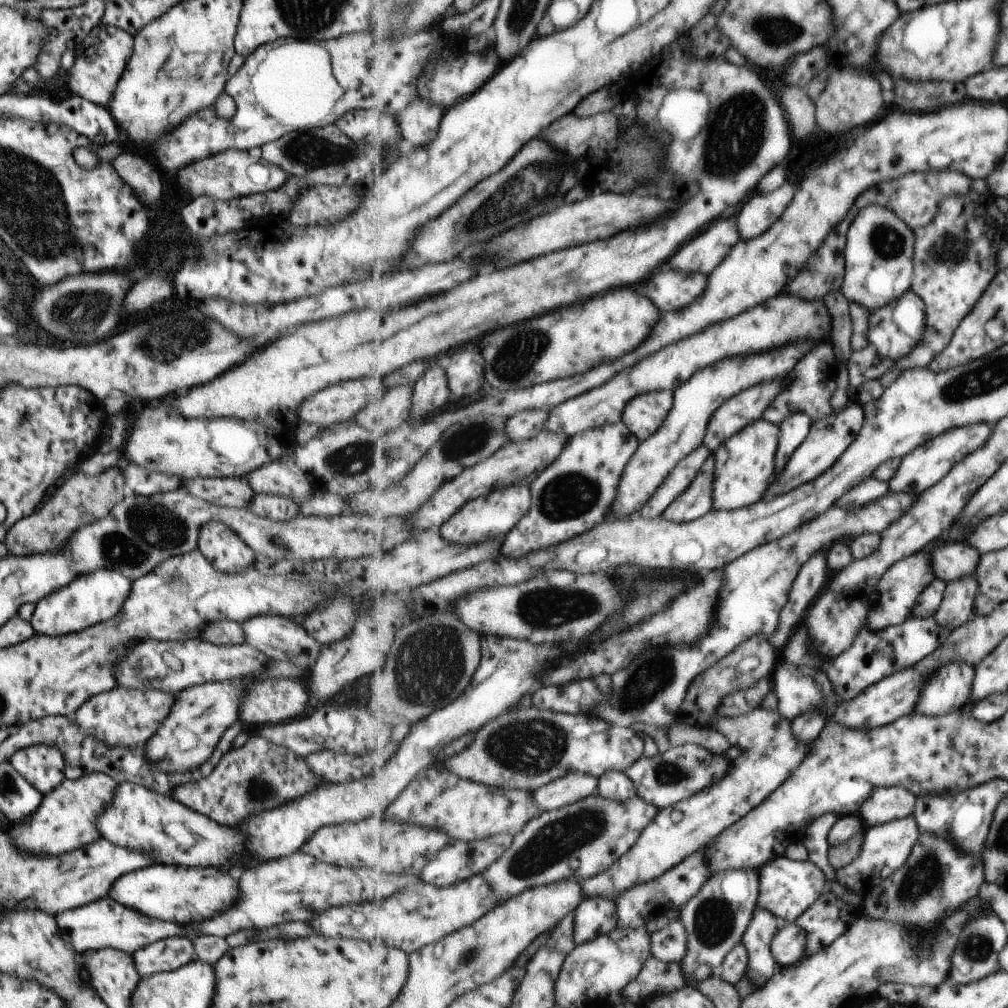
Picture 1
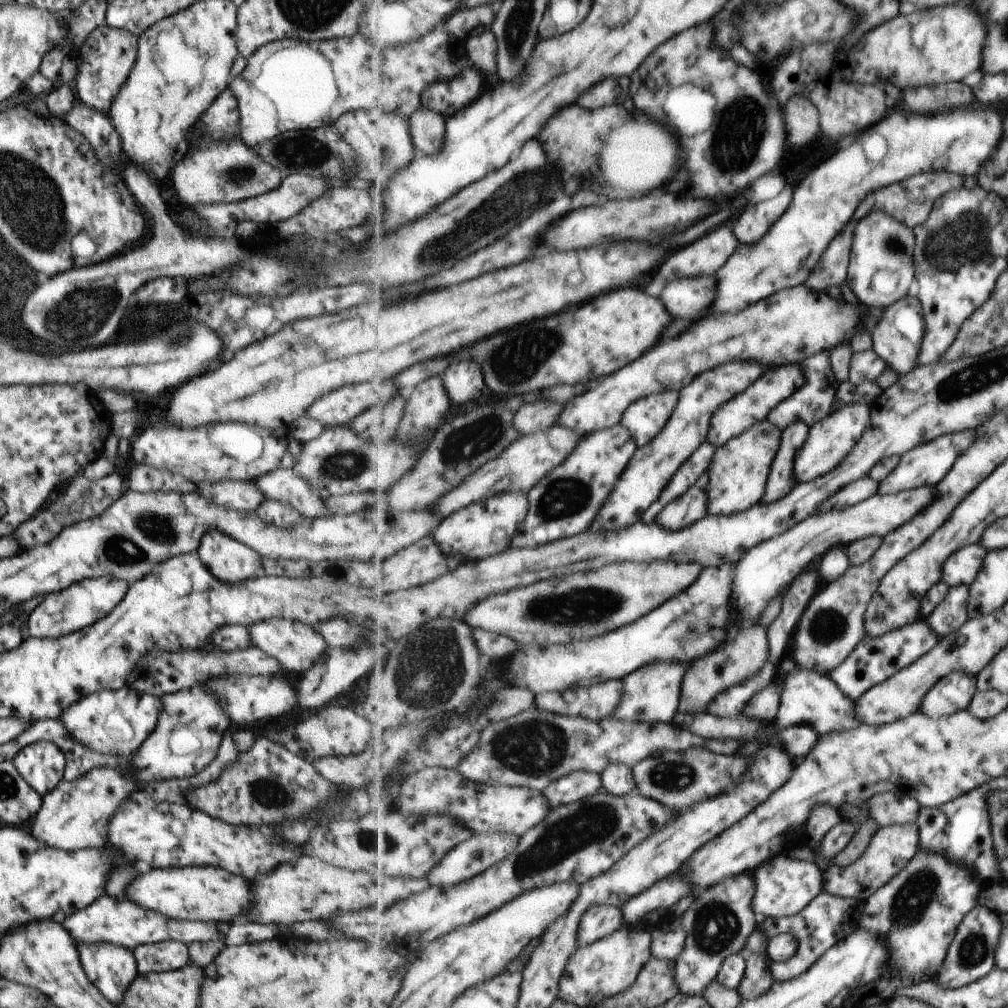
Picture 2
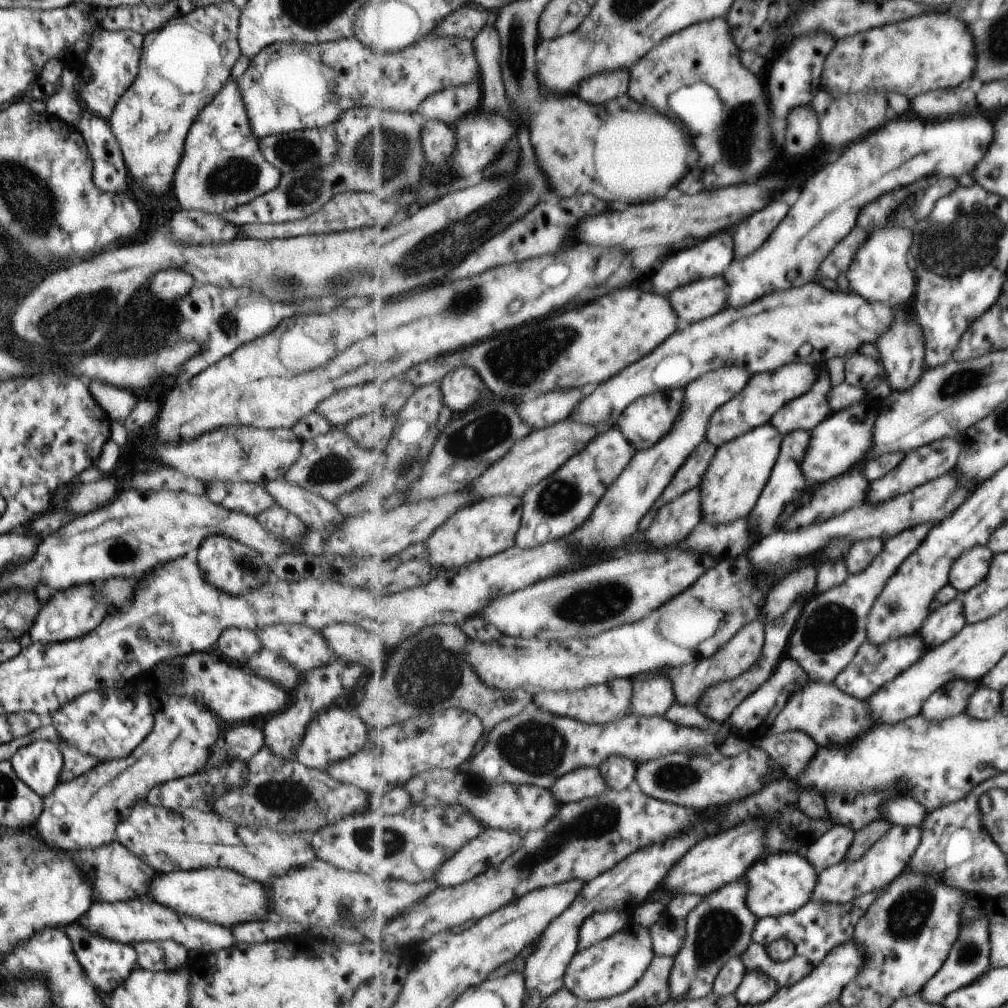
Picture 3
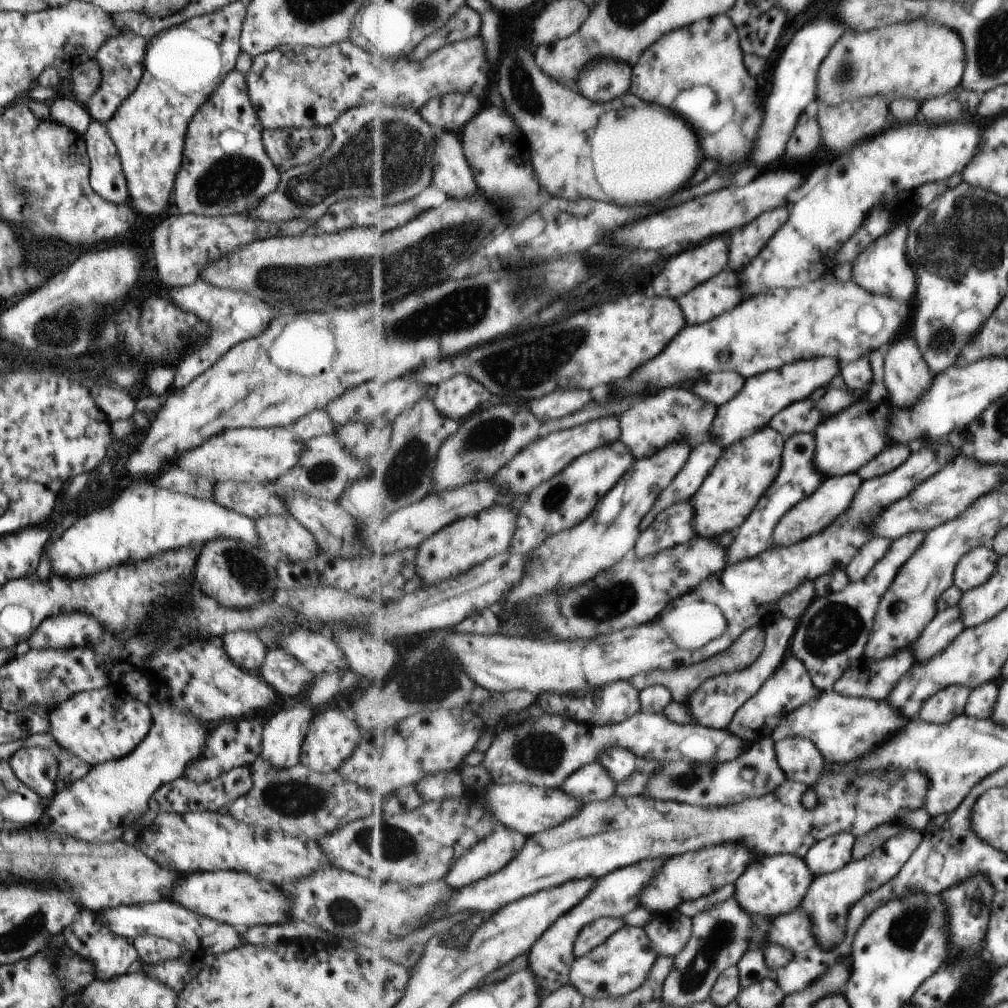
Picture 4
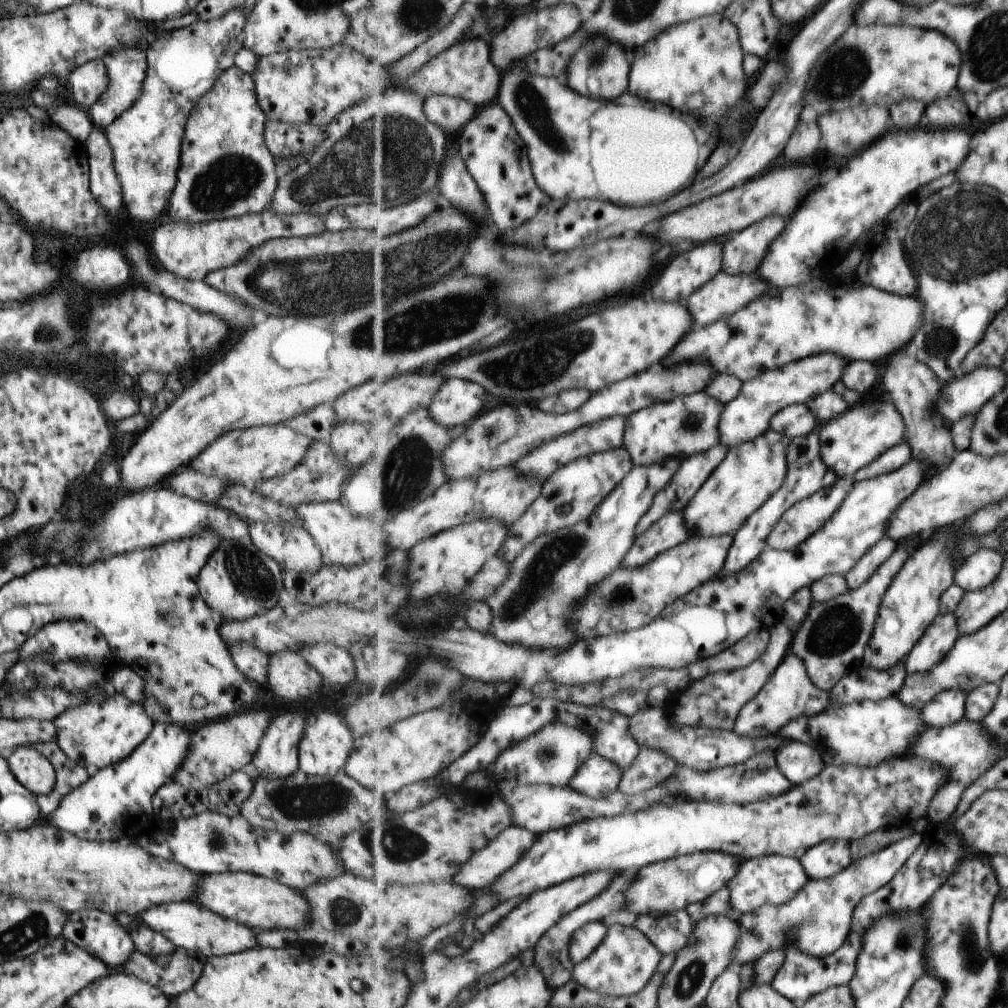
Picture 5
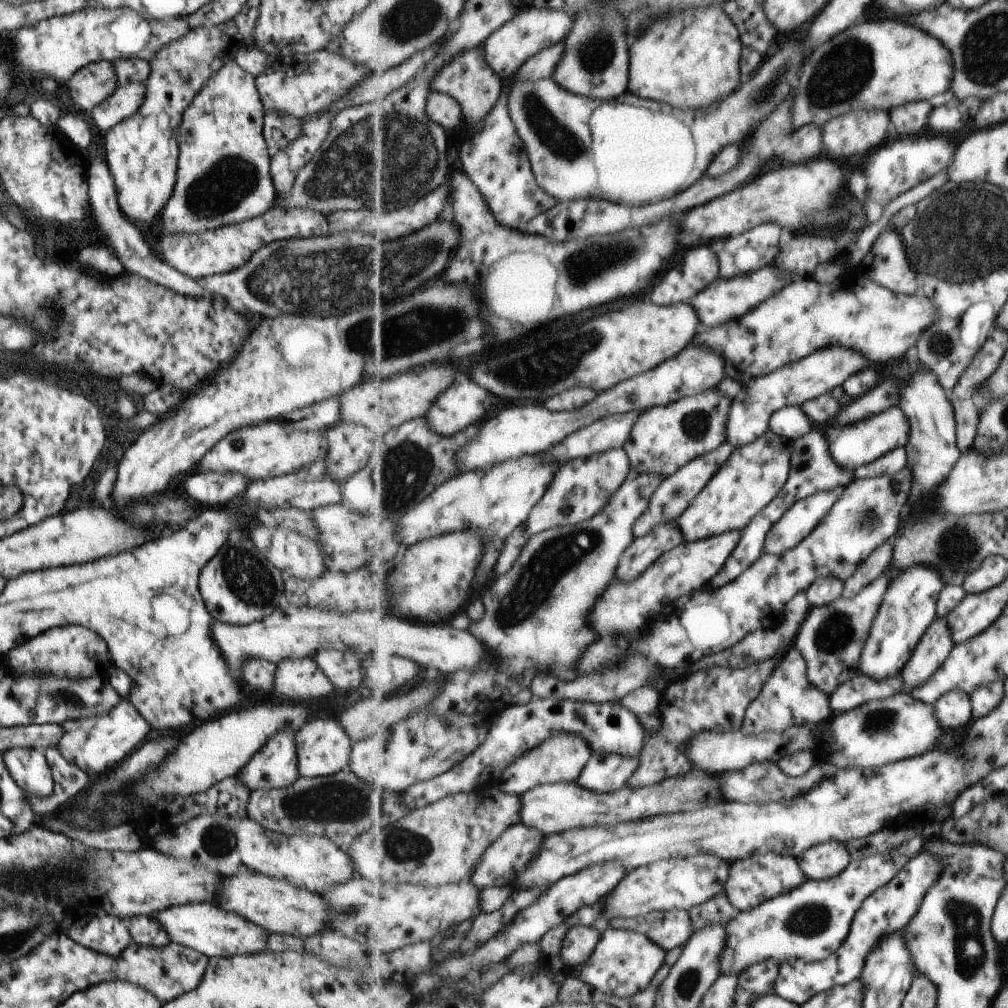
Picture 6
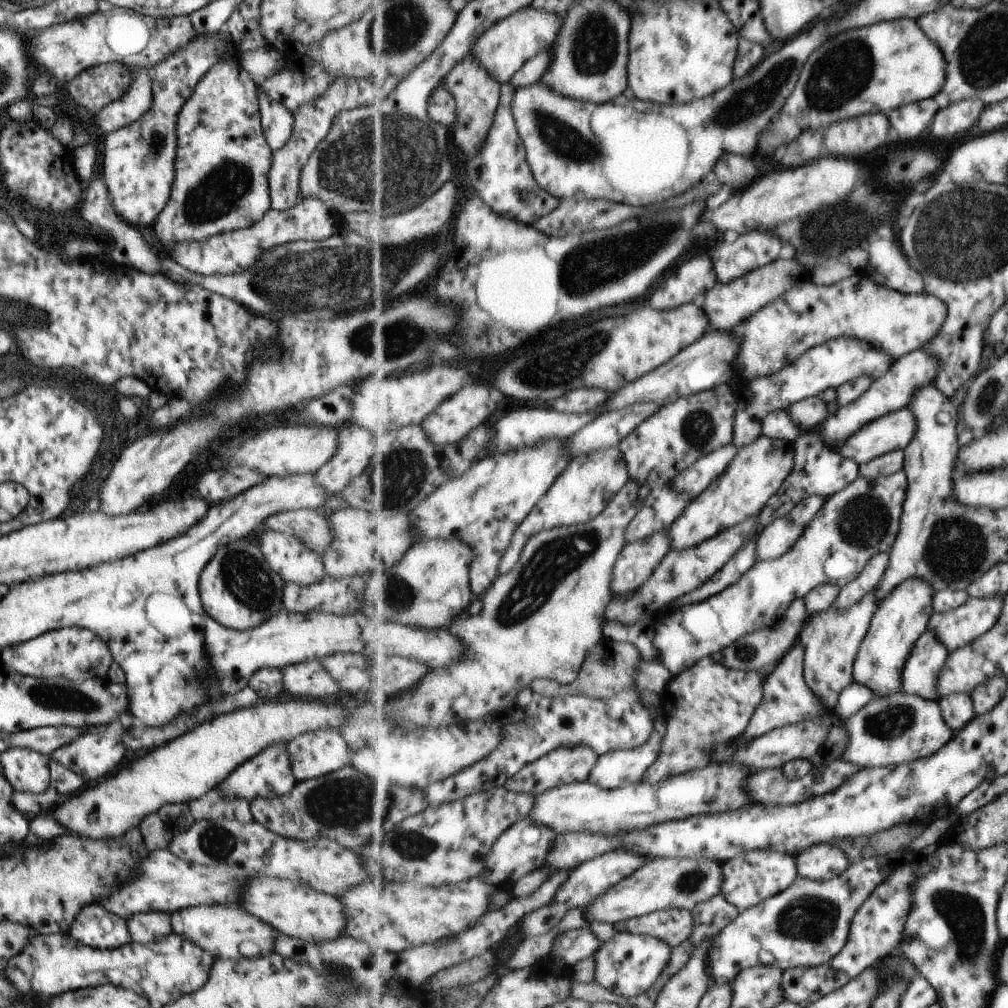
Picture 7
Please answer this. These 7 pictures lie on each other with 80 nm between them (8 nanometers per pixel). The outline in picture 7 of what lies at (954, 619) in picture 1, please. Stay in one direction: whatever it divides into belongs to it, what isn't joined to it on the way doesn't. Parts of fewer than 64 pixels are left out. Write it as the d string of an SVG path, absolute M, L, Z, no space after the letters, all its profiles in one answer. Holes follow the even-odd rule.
M929 630L925 631L917 641L908 664L905 665L903 692L939 701L938 683L949 655L948 648L936 634Z

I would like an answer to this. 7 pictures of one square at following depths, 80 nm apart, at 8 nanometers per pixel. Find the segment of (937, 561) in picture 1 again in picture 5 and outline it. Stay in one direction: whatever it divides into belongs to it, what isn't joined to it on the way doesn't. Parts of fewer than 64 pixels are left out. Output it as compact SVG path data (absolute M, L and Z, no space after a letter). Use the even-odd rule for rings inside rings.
M981 548L963 564L958 564L955 584L959 584L965 592L982 590L995 582L995 578L1003 570L1003 562L1004 554L989 548Z

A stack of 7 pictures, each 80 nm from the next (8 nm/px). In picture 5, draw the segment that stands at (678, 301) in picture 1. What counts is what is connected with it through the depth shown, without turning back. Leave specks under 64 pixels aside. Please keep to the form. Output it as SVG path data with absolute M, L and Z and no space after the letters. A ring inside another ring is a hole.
M723 270L717 274L708 284L705 284L701 289L698 289L687 302L686 306L693 316L695 327L705 327L713 325L721 318L727 318L736 314L741 308L745 308L749 302L753 302L755 298L759 298L759 294L769 290L769 282L765 282L763 278L759 278L757 273L733 275L728 274Z

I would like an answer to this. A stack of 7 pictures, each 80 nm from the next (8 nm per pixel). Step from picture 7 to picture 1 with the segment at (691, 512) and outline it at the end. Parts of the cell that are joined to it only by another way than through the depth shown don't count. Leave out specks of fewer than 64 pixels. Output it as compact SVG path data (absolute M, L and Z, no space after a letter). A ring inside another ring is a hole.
M763 418L746 426L740 433L728 438L713 455L716 460L714 480L714 508L720 511L743 509L761 501L768 492L776 471L776 454L780 446L780 426Z

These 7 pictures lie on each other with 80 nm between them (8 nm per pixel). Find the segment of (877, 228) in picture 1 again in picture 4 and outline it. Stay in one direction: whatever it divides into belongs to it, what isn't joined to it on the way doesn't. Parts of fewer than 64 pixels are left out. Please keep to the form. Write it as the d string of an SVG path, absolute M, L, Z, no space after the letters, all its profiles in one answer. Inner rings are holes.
M907 226L893 228L880 236L867 250L864 250L854 261L851 278L870 293L888 296L907 304L917 296L919 280L911 262L907 262L907 244L909 230Z

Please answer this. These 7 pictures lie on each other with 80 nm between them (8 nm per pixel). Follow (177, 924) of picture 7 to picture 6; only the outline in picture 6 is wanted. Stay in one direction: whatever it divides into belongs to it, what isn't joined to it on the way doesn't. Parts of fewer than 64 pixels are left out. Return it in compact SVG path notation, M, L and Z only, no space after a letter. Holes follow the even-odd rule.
M214 903L172 906L153 915L153 918L171 942L196 950L206 957L225 958L235 954L255 954L267 950L266 938L269 933L264 928Z

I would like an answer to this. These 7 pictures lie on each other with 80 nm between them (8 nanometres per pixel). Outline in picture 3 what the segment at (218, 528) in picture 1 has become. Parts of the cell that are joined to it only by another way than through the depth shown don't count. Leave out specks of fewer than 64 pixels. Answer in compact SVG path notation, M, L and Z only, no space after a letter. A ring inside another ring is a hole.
M211 535L201 541L196 548L196 563L210 587L231 596L258 589L273 578L271 568L256 550L223 535Z

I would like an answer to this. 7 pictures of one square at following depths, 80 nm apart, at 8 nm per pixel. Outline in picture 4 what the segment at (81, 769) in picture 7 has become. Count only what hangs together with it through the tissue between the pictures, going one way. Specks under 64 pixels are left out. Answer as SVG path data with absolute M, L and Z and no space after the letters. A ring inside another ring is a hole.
M118 686L76 693L49 710L46 716L50 725L48 732L56 744L90 768L130 754L151 726L149 710Z

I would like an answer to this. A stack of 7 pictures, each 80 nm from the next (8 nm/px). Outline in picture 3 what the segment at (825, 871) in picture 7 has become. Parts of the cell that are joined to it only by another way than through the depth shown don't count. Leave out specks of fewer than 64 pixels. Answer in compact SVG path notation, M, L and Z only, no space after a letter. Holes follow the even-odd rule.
M836 826L821 838L809 845L803 854L818 871L846 863L849 848L853 844L856 832L849 827Z

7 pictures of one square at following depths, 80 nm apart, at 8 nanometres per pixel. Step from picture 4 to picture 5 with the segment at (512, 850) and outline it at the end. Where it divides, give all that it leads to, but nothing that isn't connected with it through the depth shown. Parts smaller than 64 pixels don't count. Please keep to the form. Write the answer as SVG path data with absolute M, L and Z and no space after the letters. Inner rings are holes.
M511 826L507 830L503 830L497 838L493 838L483 850L479 850L469 858L469 862L465 862L461 872L457 874L457 884L461 884L463 888L471 889L472 891L481 890L481 888L489 888L493 886L507 870L511 870L517 862L524 858L524 855L529 851L529 848L535 844L537 836L525 828L519 826Z

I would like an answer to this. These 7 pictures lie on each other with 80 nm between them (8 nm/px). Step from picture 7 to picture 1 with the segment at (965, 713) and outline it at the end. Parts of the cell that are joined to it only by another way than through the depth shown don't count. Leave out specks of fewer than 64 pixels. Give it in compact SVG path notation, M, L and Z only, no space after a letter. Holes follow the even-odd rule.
M967 663L942 666L924 686L915 712L945 716L959 712L972 700L976 669Z

